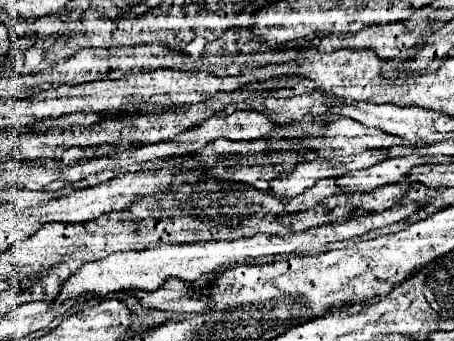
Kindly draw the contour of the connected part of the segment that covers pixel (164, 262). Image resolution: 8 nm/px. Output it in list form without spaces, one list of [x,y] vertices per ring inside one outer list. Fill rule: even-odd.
[[[414,202],[396,204],[396,206],[392,206],[384,212],[366,213],[349,220],[351,222],[349,228],[348,226],[342,227],[343,224],[336,222],[319,226],[319,230],[309,229],[302,234],[288,234],[286,236],[258,234],[231,241],[212,240],[212,242],[178,244],[178,246],[162,244],[162,246],[156,246],[156,248],[150,248],[150,250],[140,250],[140,252],[116,252],[116,254],[110,254],[104,260],[88,262],[76,274],[72,274],[72,276],[82,276],[80,282],[78,280],[66,280],[60,294],[52,300],[50,308],[60,308],[66,300],[84,298],[84,296],[104,298],[104,296],[120,292],[120,290],[158,290],[172,276],[186,280],[186,282],[196,282],[200,276],[214,276],[216,272],[220,272],[220,268],[224,270],[236,263],[244,263],[246,259],[257,259],[276,254],[306,254],[306,252],[311,253],[311,255],[318,255],[322,252],[338,249],[340,248],[340,241],[362,234],[361,240],[370,240],[380,235],[399,232],[408,226],[406,218],[414,216],[418,212],[418,208],[420,206],[414,204]],[[398,220],[404,221],[398,222]],[[386,224],[392,225],[386,226]]]

